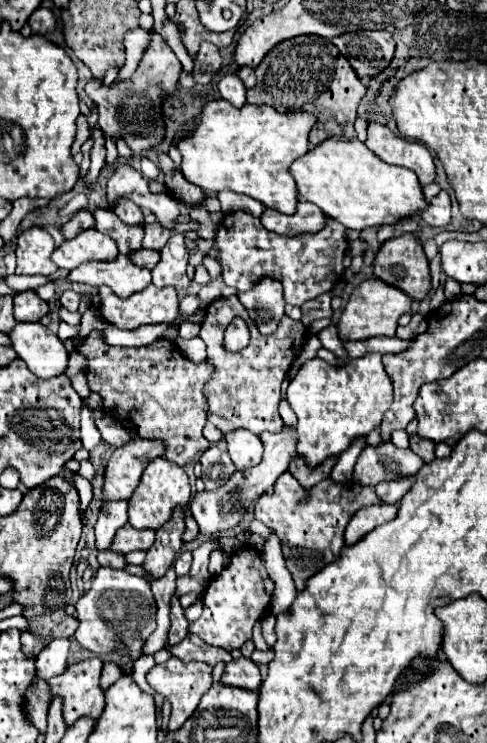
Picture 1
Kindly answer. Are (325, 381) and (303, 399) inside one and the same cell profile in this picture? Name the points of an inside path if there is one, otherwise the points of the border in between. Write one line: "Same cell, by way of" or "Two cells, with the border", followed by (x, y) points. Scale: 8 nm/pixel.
Same cell, by way of (313, 388)

